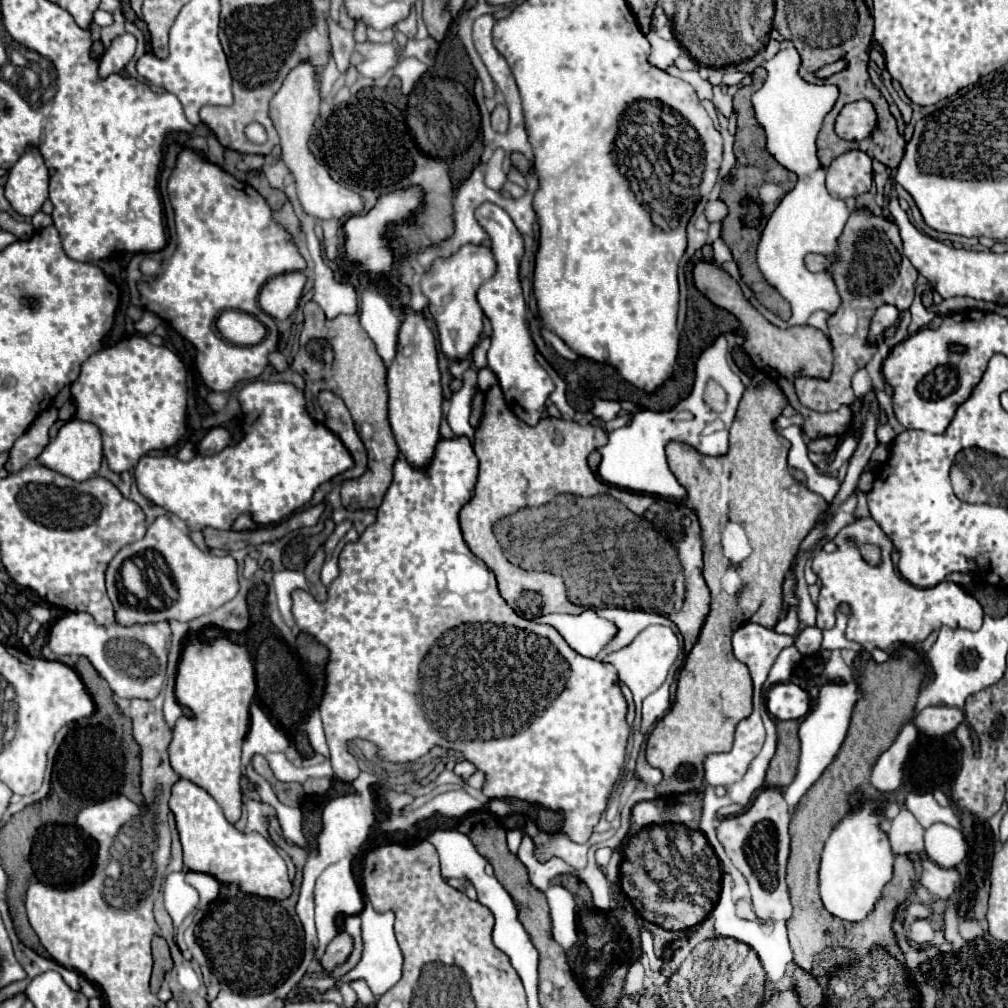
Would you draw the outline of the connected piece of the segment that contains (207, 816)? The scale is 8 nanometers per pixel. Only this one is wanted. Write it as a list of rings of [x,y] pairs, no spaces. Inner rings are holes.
[[[179,778],[177,784],[173,784],[169,808],[175,814],[175,826],[183,844],[185,866],[189,870],[209,874],[225,884],[235,884],[245,894],[273,900],[285,900],[291,896],[285,860],[277,850],[263,836],[241,834],[233,824],[229,824],[219,804],[203,788]]]

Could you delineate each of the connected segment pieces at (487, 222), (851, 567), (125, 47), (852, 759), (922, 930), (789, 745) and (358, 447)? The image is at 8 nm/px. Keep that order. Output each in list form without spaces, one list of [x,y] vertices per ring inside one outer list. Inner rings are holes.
[[[481,204],[475,212],[479,224],[487,230],[491,238],[491,250],[497,260],[497,274],[489,278],[477,292],[477,300],[493,326],[491,334],[491,348],[487,352],[487,364],[495,372],[499,386],[505,394],[507,406],[529,426],[535,426],[541,420],[541,410],[545,408],[545,400],[553,392],[555,384],[549,374],[539,366],[535,360],[535,344],[527,330],[527,304],[519,284],[519,262],[523,258],[525,246],[523,236],[515,228],[513,220],[507,216],[505,210],[493,204]]]
[[[857,518],[833,538],[837,550],[831,554],[817,554],[813,558],[813,572],[821,580],[819,592],[819,610],[817,610],[817,628],[829,630],[835,626],[835,610],[841,602],[851,606],[851,614],[846,628],[847,639],[861,644],[867,652],[875,646],[887,650],[895,643],[917,644],[923,642],[931,630],[941,628],[943,624],[951,624],[953,628],[977,630],[983,622],[981,604],[963,592],[953,582],[939,582],[933,588],[917,588],[901,578],[891,562],[893,544],[883,534],[883,530],[875,524],[873,518]],[[847,538],[857,540],[859,544],[873,544],[881,548],[881,562],[871,566],[861,552],[847,544]]]
[[[121,34],[113,38],[111,46],[105,50],[105,54],[99,60],[99,74],[109,76],[113,72],[121,72],[125,64],[133,58],[135,54],[135,36],[133,34]]]
[[[909,646],[893,652],[889,660],[883,664],[877,664],[873,660],[865,664],[859,676],[861,698],[855,704],[847,738],[835,760],[821,774],[821,778],[809,788],[809,792],[801,798],[791,816],[791,826],[789,826],[791,854],[787,864],[787,880],[789,880],[793,916],[787,920],[787,932],[789,932],[789,944],[793,948],[793,962],[805,972],[811,972],[815,954],[823,952],[825,948],[839,948],[839,946],[849,948],[855,954],[869,954],[875,946],[881,946],[903,964],[903,952],[895,940],[893,920],[895,920],[895,910],[909,898],[913,890],[913,880],[915,880],[913,862],[907,856],[901,856],[901,860],[899,856],[895,856],[895,876],[885,886],[883,898],[877,902],[875,910],[867,916],[867,920],[855,924],[839,920],[823,908],[817,890],[817,870],[827,836],[839,824],[839,820],[851,810],[849,796],[861,792],[865,794],[865,798],[873,798],[877,804],[883,804],[881,792],[873,788],[873,784],[869,782],[871,768],[879,758],[879,754],[893,744],[899,730],[915,718],[915,702],[925,672],[927,672],[925,662]]]
[[[919,920],[915,924],[911,924],[909,928],[909,936],[915,944],[923,946],[923,944],[931,944],[931,938],[933,938],[933,928],[927,920]]]
[[[777,720],[777,752],[769,764],[769,772],[765,776],[765,786],[769,788],[785,788],[793,782],[799,760],[799,738],[797,726],[799,720]]]
[[[329,390],[319,392],[317,400],[319,400],[319,406],[321,406],[323,414],[325,414],[323,424],[337,438],[341,438],[341,442],[345,444],[345,448],[349,450],[349,454],[354,459],[354,466],[343,474],[334,477],[334,479],[346,480],[359,478],[365,472],[365,468],[367,468],[367,454],[365,454],[365,447],[356,430],[355,424],[353,424],[353,418],[351,418],[347,406],[343,404],[343,400],[337,394],[333,394]]]

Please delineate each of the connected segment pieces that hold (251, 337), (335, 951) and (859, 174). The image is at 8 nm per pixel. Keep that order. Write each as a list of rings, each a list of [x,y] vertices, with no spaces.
[[[225,310],[215,326],[227,342],[237,346],[253,346],[265,338],[265,326],[251,314],[239,310]]]
[[[340,932],[331,940],[331,944],[327,946],[327,950],[325,950],[325,956],[323,956],[323,966],[325,966],[325,970],[327,972],[331,972],[331,968],[335,968],[335,964],[339,964],[339,962],[343,962],[347,956],[349,956],[349,952],[351,952],[351,938],[347,936],[347,934],[343,934]]]
[[[851,150],[827,168],[827,190],[833,198],[857,198],[873,184],[871,158],[865,152]]]

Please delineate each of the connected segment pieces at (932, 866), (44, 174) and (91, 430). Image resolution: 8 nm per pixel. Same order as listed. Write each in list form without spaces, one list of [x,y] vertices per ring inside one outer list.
[[[923,860],[923,876],[921,876],[921,884],[933,892],[935,896],[947,896],[953,894],[955,886],[959,882],[959,874],[955,868],[941,868],[931,860]]]
[[[37,150],[25,152],[9,170],[5,198],[21,216],[33,216],[47,200],[49,172]]]
[[[71,418],[69,422],[65,422],[59,428],[59,434],[47,444],[47,448],[41,452],[41,456],[37,458],[37,462],[41,462],[43,466],[69,476],[71,480],[83,482],[87,478],[91,478],[103,460],[103,450],[101,450],[101,430],[93,424],[93,422],[83,422],[77,418]]]

